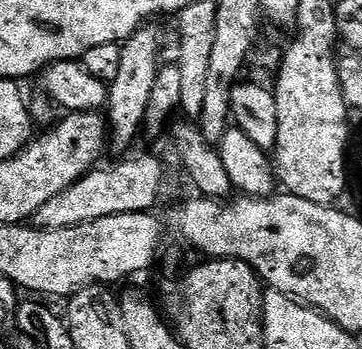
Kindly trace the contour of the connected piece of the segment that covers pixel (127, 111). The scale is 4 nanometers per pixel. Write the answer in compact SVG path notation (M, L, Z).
M144 25L134 31L121 45L121 69L109 85L105 118L109 124L109 147L113 152L123 151L144 126L149 109L149 93L153 93L153 81L157 77L161 60L155 56L155 38L159 31L155 25Z

